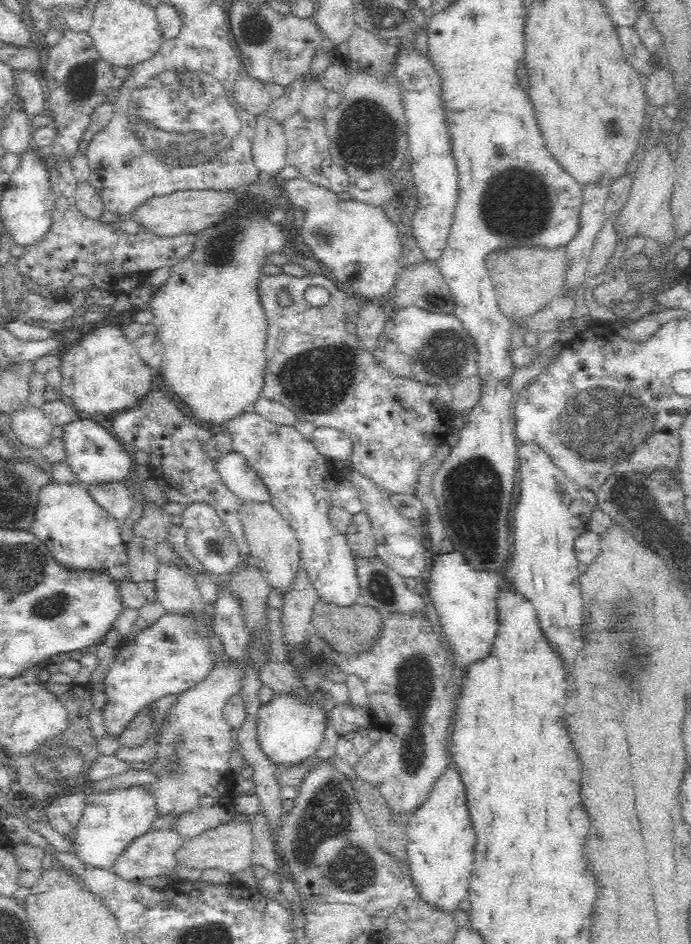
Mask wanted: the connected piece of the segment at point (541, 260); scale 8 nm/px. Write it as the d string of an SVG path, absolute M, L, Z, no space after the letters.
M500 250L486 258L486 268L495 292L497 309L511 324L542 310L561 290L566 274L564 250Z

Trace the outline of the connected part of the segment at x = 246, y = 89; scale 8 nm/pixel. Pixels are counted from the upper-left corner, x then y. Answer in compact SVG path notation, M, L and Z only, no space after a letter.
M243 73L232 91L238 106L257 117L264 114L273 102L266 84Z

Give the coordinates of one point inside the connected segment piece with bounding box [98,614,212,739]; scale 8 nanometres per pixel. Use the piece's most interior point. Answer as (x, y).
(165, 658)

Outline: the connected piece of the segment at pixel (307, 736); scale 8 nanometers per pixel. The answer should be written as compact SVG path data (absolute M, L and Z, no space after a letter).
M278 694L260 708L257 724L260 751L276 770L289 770L316 758L324 740L324 730L324 711L320 706L309 708L298 699Z

